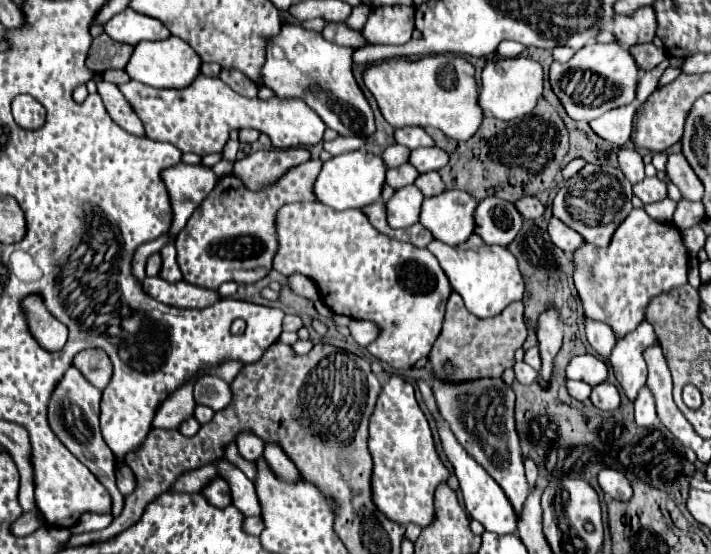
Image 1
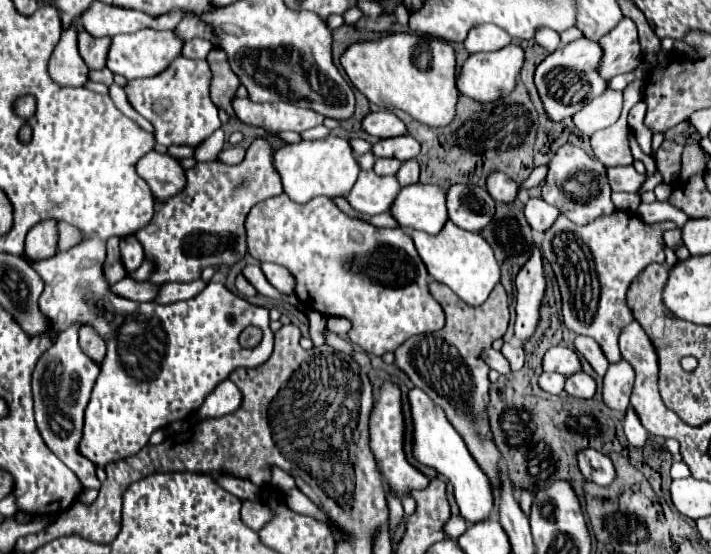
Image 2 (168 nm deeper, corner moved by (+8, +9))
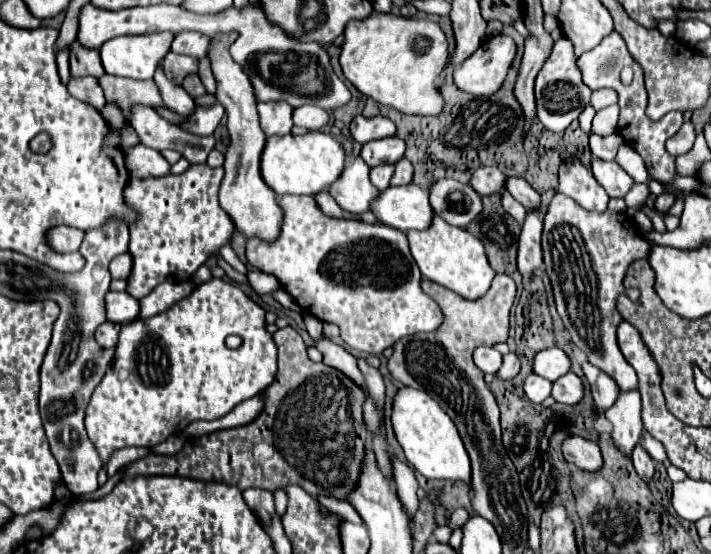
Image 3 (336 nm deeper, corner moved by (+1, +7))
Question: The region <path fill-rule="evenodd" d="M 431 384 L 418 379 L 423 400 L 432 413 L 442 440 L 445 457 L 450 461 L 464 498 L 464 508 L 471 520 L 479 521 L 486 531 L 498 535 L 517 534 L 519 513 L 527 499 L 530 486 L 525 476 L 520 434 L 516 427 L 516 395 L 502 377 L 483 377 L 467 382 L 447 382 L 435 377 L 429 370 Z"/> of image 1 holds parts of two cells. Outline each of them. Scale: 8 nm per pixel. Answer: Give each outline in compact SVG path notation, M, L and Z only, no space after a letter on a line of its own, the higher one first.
M429 370L431 388L439 416L450 426L460 446L485 469L493 482L504 490L516 513L521 512L530 486L525 476L520 434L516 427L516 395L502 377L483 377L467 382L447 382Z
M418 379L417 385L427 408L434 417L435 425L438 429L437 431L439 431L439 436L442 440L441 445L445 457L447 457L452 464L453 472L457 477L458 483L460 483L459 488L461 490L462 497L464 498L463 506L467 511L469 518L482 523L486 531L490 531L498 535L517 534L519 514L516 513L511 503L509 503L504 490L497 486L497 484L493 482L492 477L486 473L485 469L483 469L481 465L478 465L478 463L476 463L476 461L468 455L468 452L460 446L456 436L454 436L450 430L450 426L442 420L441 416L439 416L431 384L426 383L424 379Z

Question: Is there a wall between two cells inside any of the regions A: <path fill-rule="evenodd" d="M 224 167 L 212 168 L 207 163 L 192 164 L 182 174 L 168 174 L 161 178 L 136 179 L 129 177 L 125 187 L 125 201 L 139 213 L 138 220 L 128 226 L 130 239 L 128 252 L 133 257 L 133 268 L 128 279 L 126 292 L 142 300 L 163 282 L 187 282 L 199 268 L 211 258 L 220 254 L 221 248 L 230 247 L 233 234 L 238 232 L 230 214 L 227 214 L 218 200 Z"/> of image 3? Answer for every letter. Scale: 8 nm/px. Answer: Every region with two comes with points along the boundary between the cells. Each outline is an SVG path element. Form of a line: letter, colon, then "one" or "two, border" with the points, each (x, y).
A: one

